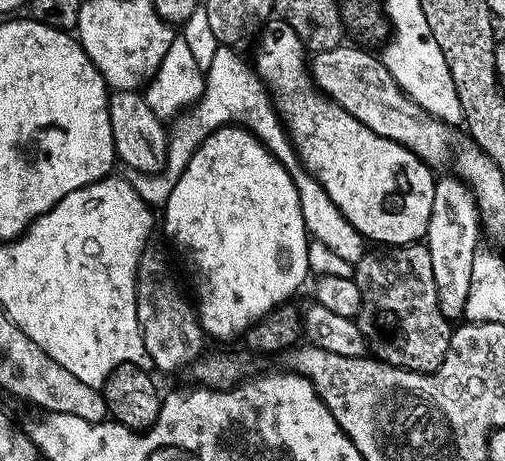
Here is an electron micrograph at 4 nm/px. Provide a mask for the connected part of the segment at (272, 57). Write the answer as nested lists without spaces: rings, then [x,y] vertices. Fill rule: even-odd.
[[[268,20],[259,38],[260,79],[280,113],[300,163],[324,187],[330,202],[338,206],[365,241],[377,240],[380,246],[423,241],[434,202],[433,169],[406,146],[374,134],[312,83],[304,42],[285,20]]]

